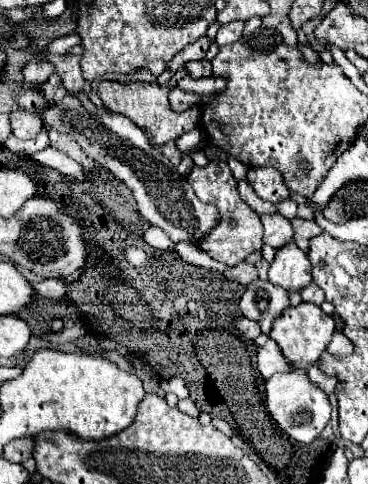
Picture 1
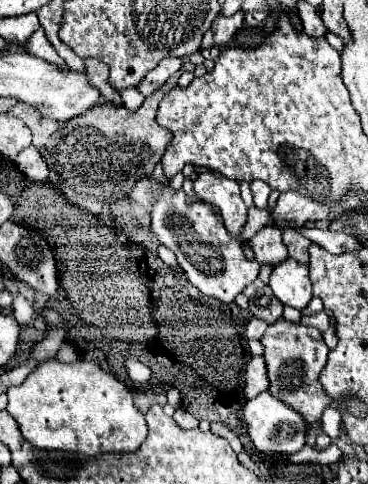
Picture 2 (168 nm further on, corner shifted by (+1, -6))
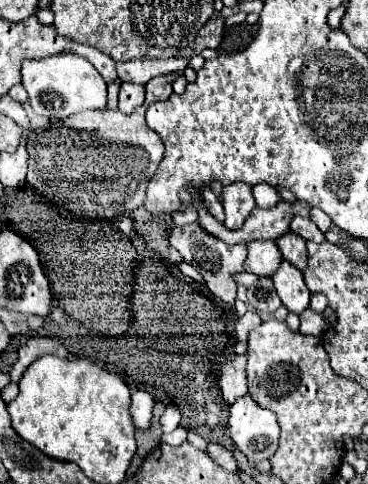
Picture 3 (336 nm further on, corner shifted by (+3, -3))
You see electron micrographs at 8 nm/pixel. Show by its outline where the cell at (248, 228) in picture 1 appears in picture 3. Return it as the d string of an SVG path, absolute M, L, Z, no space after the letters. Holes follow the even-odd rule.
M232 183L224 187L222 191L222 205L226 213L226 227L228 229L240 229L242 223L248 219L250 211L256 207L252 189L244 183Z

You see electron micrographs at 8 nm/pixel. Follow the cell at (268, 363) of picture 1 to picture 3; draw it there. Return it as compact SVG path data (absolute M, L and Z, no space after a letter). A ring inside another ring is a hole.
M236 355L234 359L230 359L226 365L222 365L220 369L220 377L218 377L218 385L220 385L220 393L222 399L232 405L238 397L244 397L248 391L246 385L246 357L244 355Z

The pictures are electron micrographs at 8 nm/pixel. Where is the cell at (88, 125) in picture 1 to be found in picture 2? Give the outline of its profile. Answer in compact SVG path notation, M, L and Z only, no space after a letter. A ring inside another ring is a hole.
M160 182L160 190L150 186L150 192L154 194L150 228L158 236L158 242L176 254L178 264L188 274L188 280L204 296L234 302L234 298L258 278L260 264L244 258L240 242L228 234L224 220L212 210L210 204L188 202L186 192L182 188L172 190L168 182Z

